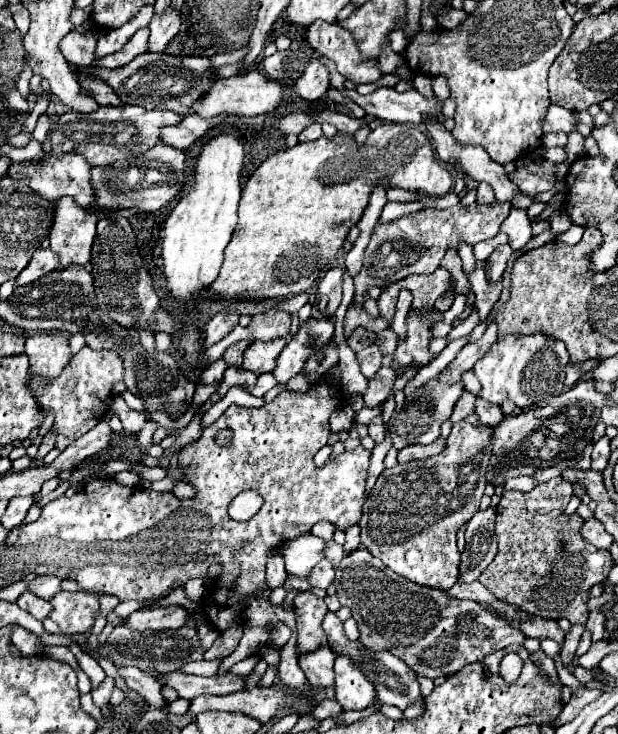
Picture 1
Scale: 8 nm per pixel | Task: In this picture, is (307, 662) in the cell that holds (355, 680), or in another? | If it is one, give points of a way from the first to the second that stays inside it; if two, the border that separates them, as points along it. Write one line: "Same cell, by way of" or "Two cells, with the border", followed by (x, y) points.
Two cells, with the border (334, 686), (334, 663), (336, 660), (336, 655)

